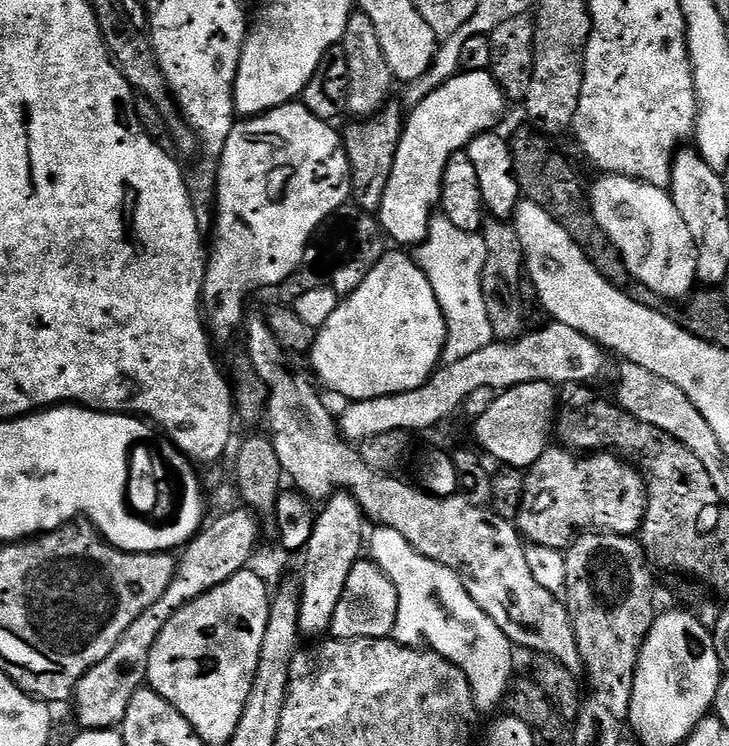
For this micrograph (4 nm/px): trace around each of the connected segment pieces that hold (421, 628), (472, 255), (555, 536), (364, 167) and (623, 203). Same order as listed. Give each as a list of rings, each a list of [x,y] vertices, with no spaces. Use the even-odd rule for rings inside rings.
[[[377,527],[375,531],[366,544],[367,551],[372,551],[370,559],[394,582],[394,590],[398,592],[398,618],[391,639],[409,646],[425,644],[458,666],[470,682],[477,713],[499,709],[514,679],[512,641],[494,626],[449,568],[414,550],[398,530]]]
[[[443,218],[433,219],[428,239],[415,249],[414,259],[430,282],[448,327],[443,359],[453,364],[493,343],[490,318],[486,318],[486,302],[482,298],[482,266],[486,262],[483,235],[458,230],[454,222]]]
[[[563,446],[548,447],[542,454],[542,458],[538,458],[538,462],[534,462],[532,467],[527,469],[526,472],[526,494],[522,494],[522,506],[520,507],[520,515],[518,517],[518,531],[521,537],[528,544],[536,544],[538,547],[546,546],[561,550],[567,549],[574,537],[585,530],[603,530],[606,532],[617,532],[619,536],[635,537],[640,531],[641,524],[644,523],[644,515],[648,509],[648,485],[645,477],[641,473],[639,476],[635,470],[637,471],[629,461],[623,458],[617,458],[610,452],[602,451],[595,454],[584,454],[578,458],[577,453]]]
[[[395,102],[376,113],[371,118],[360,118],[348,129],[343,129],[342,139],[348,155],[348,164],[352,168],[351,199],[355,207],[364,212],[379,213],[382,206],[383,191],[386,182],[390,182],[390,174],[394,170],[394,158],[400,145],[400,136],[404,132],[406,116]]]
[[[604,174],[599,178],[601,180],[590,188],[592,217],[616,247],[629,277],[648,287],[656,298],[665,296],[668,300],[683,301],[691,296],[698,284],[694,241],[671,195],[632,176]]]

